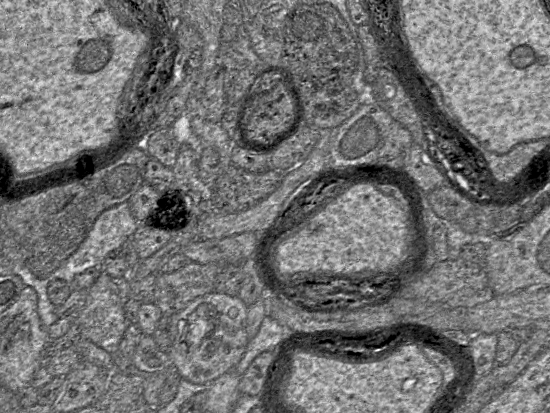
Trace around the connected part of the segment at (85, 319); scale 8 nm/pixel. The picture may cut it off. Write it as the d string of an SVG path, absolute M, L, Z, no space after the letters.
M102 271L97 281L87 291L87 301L84 309L76 319L80 337L84 338L110 354L119 352L122 338L131 325L125 305L131 298L131 280L129 277L112 277Z

